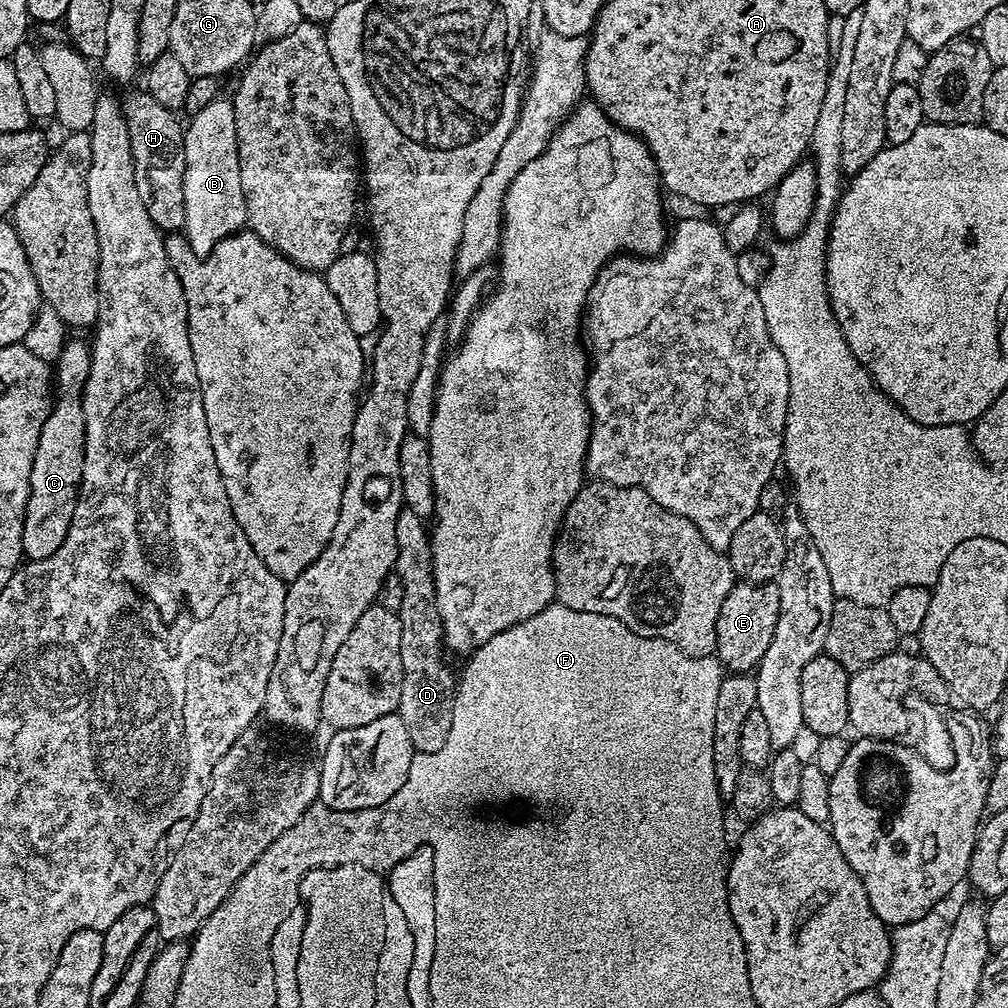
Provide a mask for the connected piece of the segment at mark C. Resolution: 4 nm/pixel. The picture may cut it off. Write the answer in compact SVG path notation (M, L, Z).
M75 338L65 343L62 354L54 361L54 403L52 413L42 426L42 434L38 434L34 470L30 470L30 498L22 526L22 550L28 560L50 558L50 554L66 542L66 530L70 530L74 518L86 446L86 422L80 399L84 397L91 361L89 345Z

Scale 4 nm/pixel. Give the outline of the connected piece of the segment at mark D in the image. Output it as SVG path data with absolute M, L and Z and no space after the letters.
M402 509L396 527L398 554L394 569L395 579L402 586L402 606L398 609L402 626L402 698L398 714L410 730L410 742L416 752L442 750L446 734L450 734L452 707L456 697L457 677L444 661L446 645L438 614L436 582L432 569L432 542L425 517L414 510Z

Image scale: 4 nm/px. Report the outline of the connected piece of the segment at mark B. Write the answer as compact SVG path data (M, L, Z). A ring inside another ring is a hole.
M216 98L190 116L184 131L185 150L185 222L182 233L189 240L190 249L201 258L208 256L222 238L245 231L246 194L242 194L242 170L238 162L238 134L234 122L231 99Z

